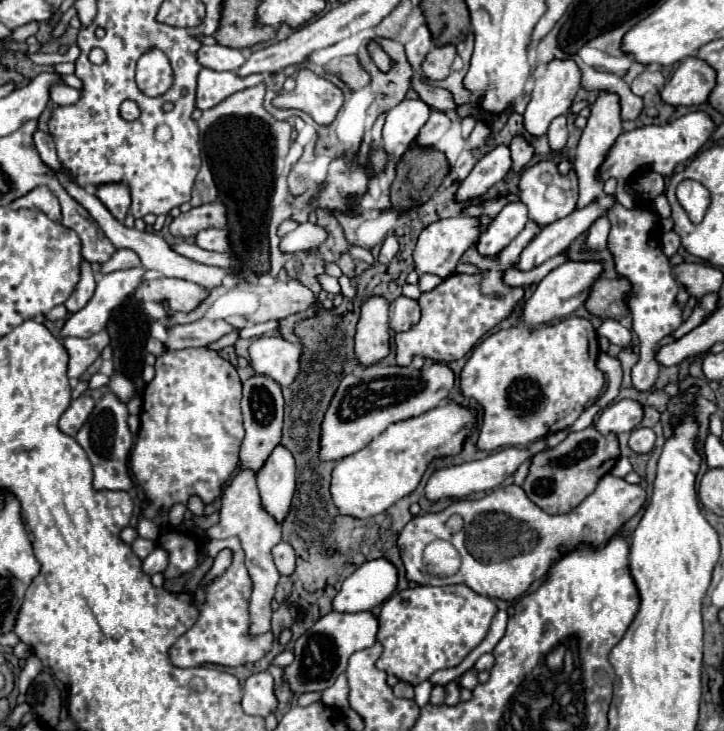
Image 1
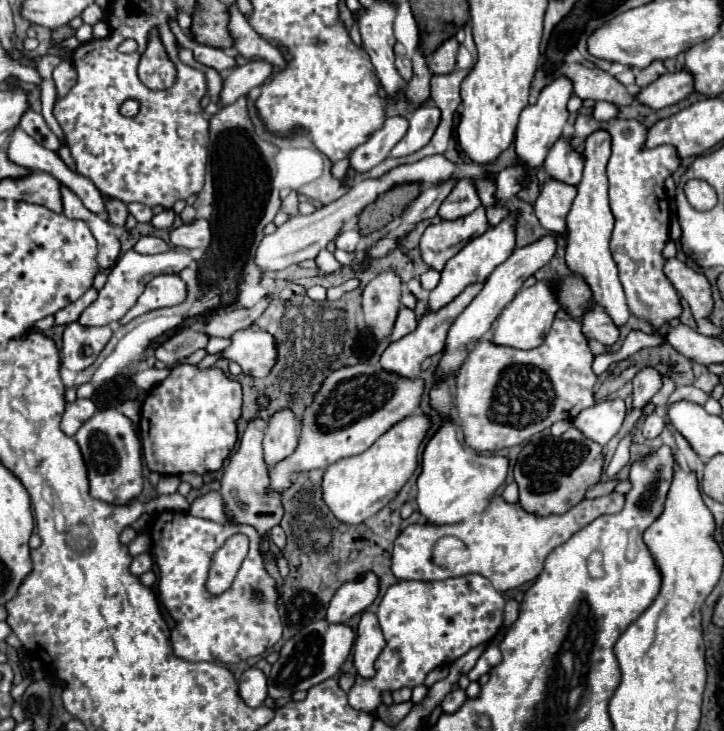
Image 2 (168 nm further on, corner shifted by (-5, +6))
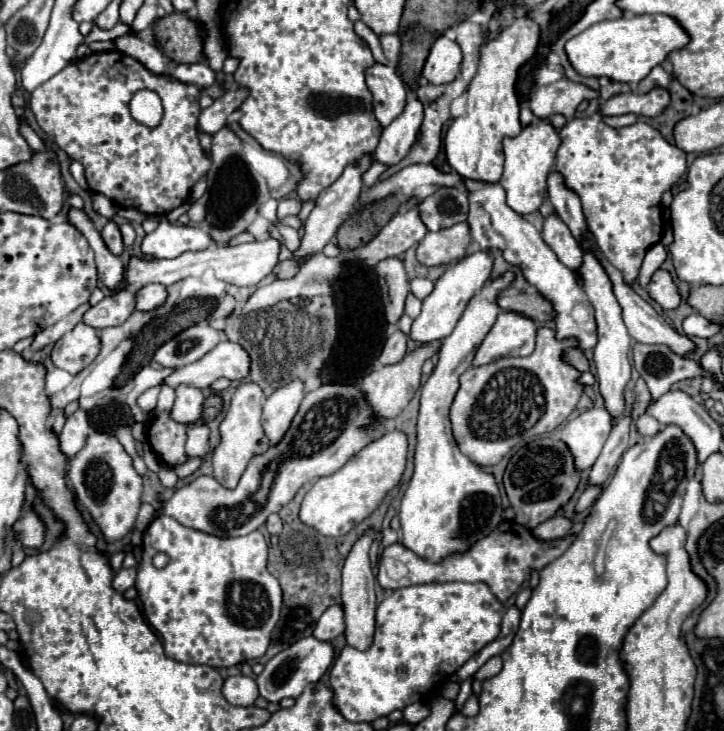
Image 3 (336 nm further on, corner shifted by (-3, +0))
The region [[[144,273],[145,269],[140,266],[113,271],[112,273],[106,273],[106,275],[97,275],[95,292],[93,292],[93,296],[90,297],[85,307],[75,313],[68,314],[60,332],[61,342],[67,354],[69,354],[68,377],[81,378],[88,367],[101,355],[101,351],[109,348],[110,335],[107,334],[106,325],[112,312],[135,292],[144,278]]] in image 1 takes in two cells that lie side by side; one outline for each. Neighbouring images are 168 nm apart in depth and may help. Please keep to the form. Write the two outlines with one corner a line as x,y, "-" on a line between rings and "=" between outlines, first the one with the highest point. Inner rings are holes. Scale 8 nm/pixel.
140,266
113,271
112,273
106,273
106,275
97,275
95,292
93,292
93,296
90,297
85,307
75,313
68,314
68,318
64,320
64,325
60,332
61,340
67,339
67,337
85,339
95,335
95,333
99,333
99,331
106,330
106,325
111,318
113,310
123,302
126,302
127,298
135,292
144,278
144,273
145,269
=
102,330
85,339
67,337
61,342
69,354
68,377
81,378
88,367
101,355
101,351
109,348
110,335
107,334
107,330

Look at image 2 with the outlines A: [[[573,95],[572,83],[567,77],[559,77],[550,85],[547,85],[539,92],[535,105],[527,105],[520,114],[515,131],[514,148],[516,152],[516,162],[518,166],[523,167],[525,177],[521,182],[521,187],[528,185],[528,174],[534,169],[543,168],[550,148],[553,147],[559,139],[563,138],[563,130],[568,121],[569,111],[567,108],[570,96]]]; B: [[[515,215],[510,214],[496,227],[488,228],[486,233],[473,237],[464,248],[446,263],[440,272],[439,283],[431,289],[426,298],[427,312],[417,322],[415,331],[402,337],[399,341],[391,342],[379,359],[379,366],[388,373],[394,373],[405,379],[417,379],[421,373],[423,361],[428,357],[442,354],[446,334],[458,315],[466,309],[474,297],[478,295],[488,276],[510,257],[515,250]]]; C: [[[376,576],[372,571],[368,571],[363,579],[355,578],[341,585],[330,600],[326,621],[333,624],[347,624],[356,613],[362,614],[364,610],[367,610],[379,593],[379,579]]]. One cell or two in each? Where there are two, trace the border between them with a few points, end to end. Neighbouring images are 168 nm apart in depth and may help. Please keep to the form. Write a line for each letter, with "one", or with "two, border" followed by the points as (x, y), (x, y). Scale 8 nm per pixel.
A: one
B: two, border (482, 283), (474, 282), (466, 286), (444, 306), (435, 311), (427, 311)
C: one

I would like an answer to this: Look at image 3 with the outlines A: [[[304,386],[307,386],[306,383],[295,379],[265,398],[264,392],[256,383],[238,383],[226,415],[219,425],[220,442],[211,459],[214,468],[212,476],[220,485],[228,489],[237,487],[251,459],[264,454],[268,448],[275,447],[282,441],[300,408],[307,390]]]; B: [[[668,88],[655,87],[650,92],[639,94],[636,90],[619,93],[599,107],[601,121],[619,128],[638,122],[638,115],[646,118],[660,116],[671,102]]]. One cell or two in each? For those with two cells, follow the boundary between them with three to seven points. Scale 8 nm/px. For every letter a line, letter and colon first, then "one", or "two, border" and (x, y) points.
A: two, border (265, 398), (262, 406), (261, 422), (263, 432), (270, 446)
B: two, border (601, 115), (618, 115), (627, 112), (637, 115)

